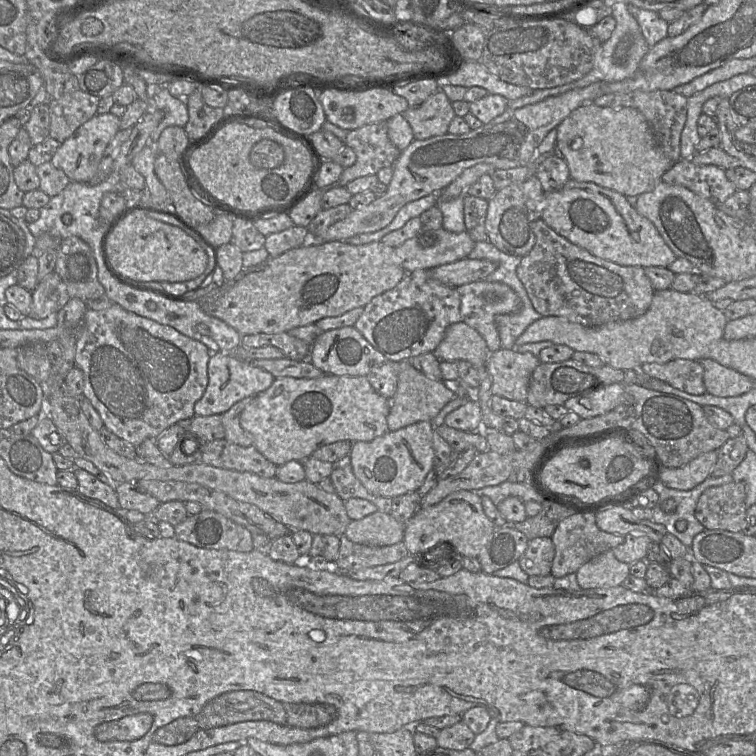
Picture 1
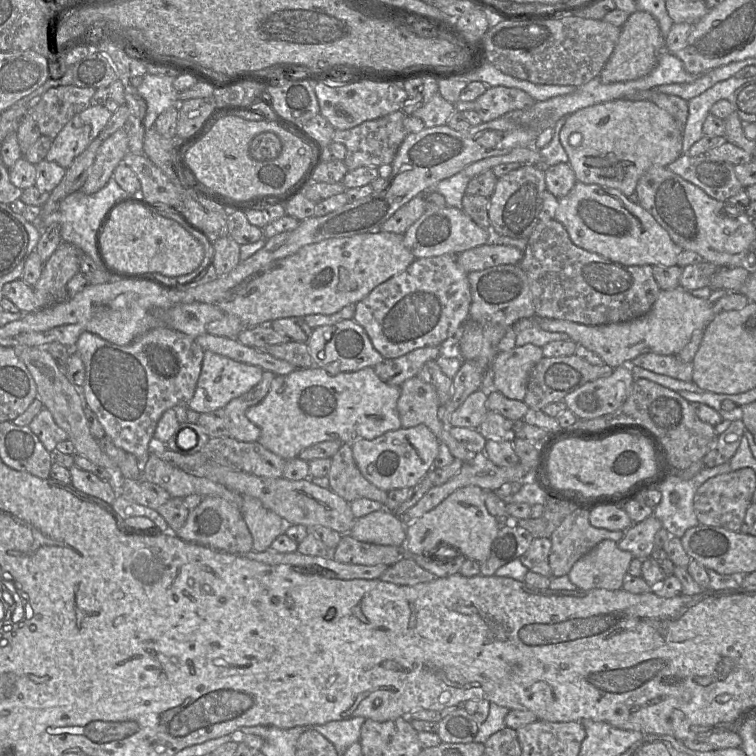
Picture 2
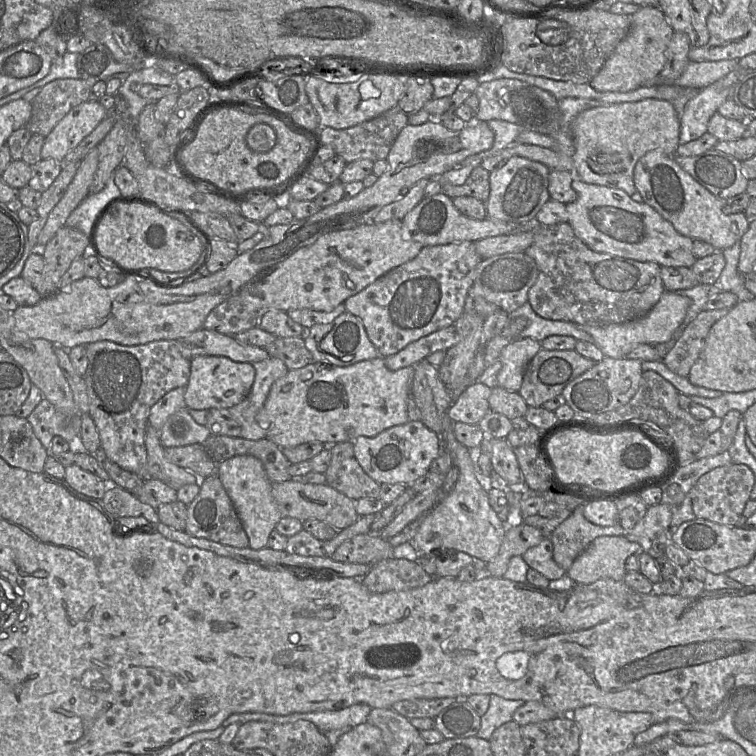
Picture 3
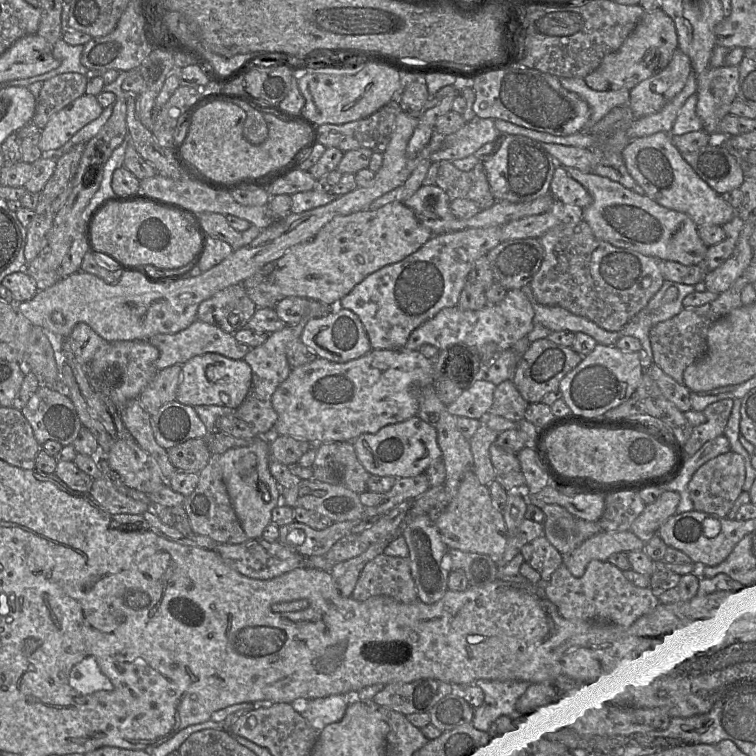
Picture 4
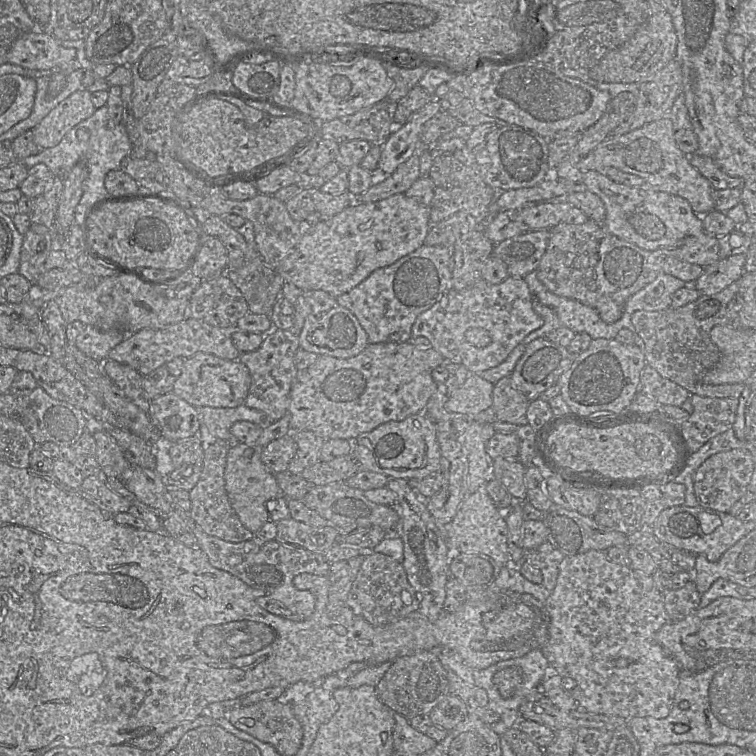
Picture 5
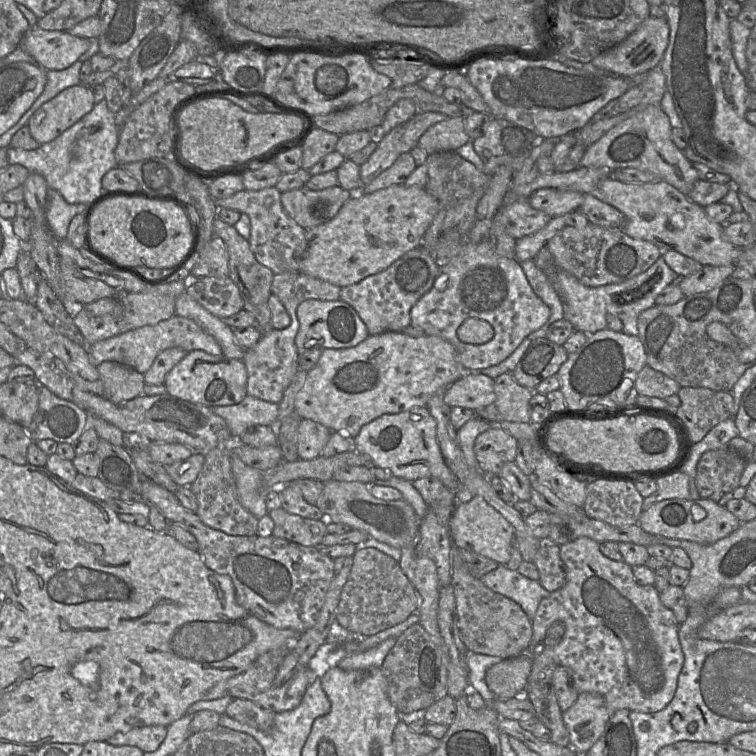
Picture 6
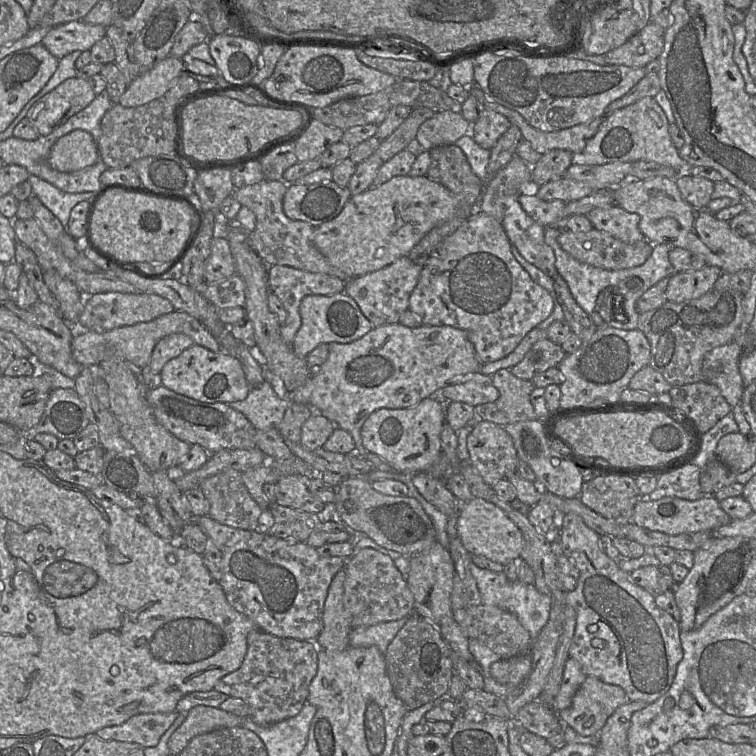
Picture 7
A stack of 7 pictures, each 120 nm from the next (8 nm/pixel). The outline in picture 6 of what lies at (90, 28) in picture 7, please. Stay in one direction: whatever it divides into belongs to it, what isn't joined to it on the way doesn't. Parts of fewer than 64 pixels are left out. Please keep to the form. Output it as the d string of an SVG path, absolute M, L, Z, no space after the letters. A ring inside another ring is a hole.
M32 27L20 46L37 65L49 70L64 70L88 51L91 42L68 31L43 30Z

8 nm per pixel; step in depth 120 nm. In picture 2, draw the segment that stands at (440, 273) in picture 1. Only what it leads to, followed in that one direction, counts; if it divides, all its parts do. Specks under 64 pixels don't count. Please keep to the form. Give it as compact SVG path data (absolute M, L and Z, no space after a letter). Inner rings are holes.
M484 244L456 256L456 262L465 273L484 270L498 265L519 264L523 251L514 246Z

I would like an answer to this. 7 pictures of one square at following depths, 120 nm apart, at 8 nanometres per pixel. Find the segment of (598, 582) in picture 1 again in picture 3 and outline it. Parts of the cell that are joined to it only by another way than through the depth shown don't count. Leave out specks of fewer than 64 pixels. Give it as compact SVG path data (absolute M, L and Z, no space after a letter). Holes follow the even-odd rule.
M599 536L595 538L586 549L574 560L573 564L566 571L577 584L591 584L602 578L610 578L616 581L624 579L626 574L625 561L633 554L640 554L641 546L637 542L632 542L626 536Z

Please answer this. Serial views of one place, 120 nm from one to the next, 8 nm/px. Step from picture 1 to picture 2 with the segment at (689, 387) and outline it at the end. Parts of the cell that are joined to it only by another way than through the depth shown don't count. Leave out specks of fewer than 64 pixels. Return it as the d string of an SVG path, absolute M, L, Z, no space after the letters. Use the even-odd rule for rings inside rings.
M648 352L634 358L629 363L629 365L631 364L678 380L686 382L693 380L693 363L683 362L677 355L660 355Z

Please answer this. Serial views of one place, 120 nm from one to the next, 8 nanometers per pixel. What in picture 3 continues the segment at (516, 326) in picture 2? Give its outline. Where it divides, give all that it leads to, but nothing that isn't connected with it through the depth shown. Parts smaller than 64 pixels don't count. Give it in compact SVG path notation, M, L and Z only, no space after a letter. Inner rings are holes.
M529 302L524 303L509 315L511 318L525 317L527 319L527 325L517 339L533 338L541 342L552 335L563 335L571 336L577 341L583 340L593 343L591 336L580 329L578 325L566 321L545 319L532 309Z

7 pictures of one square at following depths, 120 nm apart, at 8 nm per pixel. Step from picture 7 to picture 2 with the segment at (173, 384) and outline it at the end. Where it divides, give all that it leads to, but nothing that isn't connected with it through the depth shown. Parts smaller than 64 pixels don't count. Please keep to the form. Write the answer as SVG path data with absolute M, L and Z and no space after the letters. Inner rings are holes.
M206 350L195 393L188 403L188 408L199 414L225 408L231 400L240 397L255 387L261 381L263 372L264 370L259 366L238 362Z

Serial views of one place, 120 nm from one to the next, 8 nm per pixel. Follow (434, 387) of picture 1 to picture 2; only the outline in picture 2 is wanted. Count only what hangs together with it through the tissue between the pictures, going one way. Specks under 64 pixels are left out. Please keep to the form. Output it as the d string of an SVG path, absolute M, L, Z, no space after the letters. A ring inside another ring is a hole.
M417 376L407 379L401 385L397 402L401 426L411 428L426 425L445 444L456 460L467 461L471 454L450 433L449 428L438 417L440 402L435 388Z

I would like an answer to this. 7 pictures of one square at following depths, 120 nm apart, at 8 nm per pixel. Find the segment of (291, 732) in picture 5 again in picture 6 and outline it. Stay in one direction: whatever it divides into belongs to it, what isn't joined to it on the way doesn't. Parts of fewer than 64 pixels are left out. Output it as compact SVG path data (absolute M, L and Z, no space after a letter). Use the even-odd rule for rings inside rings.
M235 698L227 706L226 714L263 732L271 731L276 712L265 709L249 699Z

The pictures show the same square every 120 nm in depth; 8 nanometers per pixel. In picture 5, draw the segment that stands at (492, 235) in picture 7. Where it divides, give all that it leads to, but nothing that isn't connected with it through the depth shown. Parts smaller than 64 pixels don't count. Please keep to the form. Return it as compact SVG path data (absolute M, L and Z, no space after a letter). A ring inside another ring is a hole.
M509 274L500 280L476 279L465 287L442 291L416 314L410 335L427 338L428 343L442 354L442 368L447 367L448 358L456 358L463 362L469 373L481 373L502 362L529 333L543 325L544 319L537 311L526 278ZM475 324L481 324L491 332L491 342L486 346L473 345L465 339L465 331Z

